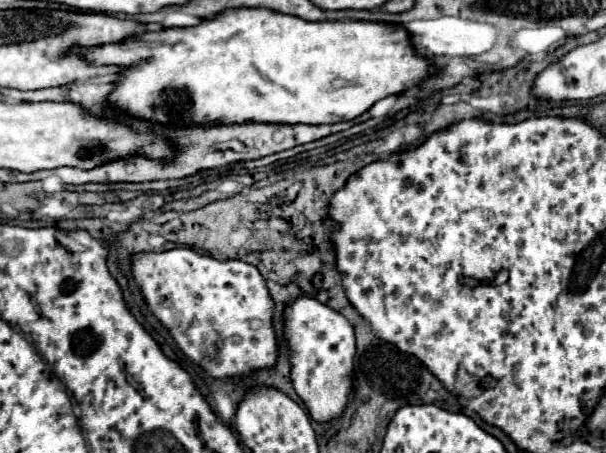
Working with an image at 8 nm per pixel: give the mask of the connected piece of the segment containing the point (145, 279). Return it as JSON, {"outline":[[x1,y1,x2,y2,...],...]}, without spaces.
{"outline":[[175,247,161,253,133,253,131,273,152,314,209,377,241,379,257,369,275,367,279,357,273,325,275,303,257,267,237,259,217,261,189,247]]}

